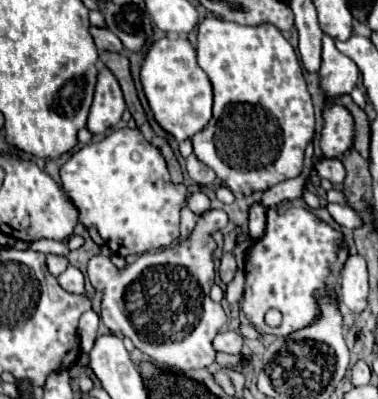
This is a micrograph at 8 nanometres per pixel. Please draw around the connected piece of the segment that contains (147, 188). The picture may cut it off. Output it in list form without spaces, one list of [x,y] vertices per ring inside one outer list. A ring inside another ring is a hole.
[[[130,127],[118,129],[104,137],[100,143],[88,143],[78,153],[74,153],[60,169],[62,187],[66,197],[74,203],[78,211],[78,219],[86,229],[96,229],[104,239],[106,247],[114,255],[130,257],[142,255],[148,251],[156,251],[160,247],[172,245],[178,237],[178,223],[180,223],[180,209],[186,205],[186,187],[174,185],[170,181],[164,157],[144,141],[142,133]]]

